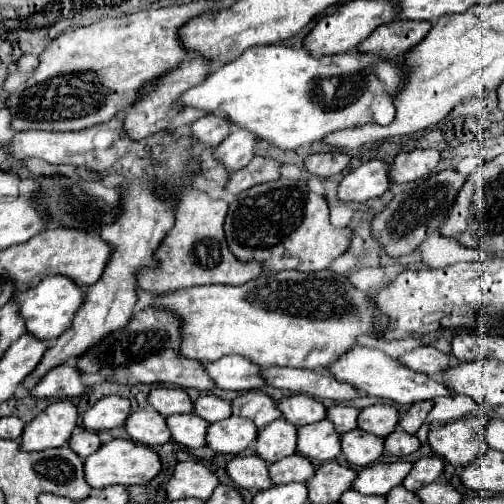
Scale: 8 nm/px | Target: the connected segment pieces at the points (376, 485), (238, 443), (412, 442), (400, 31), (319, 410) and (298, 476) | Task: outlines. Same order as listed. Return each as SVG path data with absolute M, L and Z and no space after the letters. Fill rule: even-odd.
M375 462L371 466L365 466L357 472L355 482L351 484L353 490L361 494L375 494L375 496L385 496L391 488L399 486L403 478L409 474L413 464L409 462Z
M229 416L225 420L209 424L205 438L207 438L207 446L213 452L239 454L257 438L257 428L247 418Z
M395 430L391 436L383 440L383 446L385 446L385 452L391 456L407 456L419 448L419 440L413 434Z
M395 20L391 24L379 26L369 38L365 38L357 50L381 54L383 58L401 58L407 50L415 48L431 30L431 22L403 22Z
M303 394L283 398L277 402L277 408L287 422L319 422L325 418L325 406L319 400Z
M291 454L279 462L269 466L269 478L273 484L289 484L289 482L307 482L313 476L313 464L301 456Z

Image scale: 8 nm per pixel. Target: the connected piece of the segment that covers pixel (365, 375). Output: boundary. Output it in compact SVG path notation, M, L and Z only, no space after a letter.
M353 346L349 352L345 352L335 364L331 364L329 372L341 380L349 382L351 386L363 390L369 396L379 396L379 398L389 398L397 404L415 404L423 400L437 400L441 396L451 394L443 382L437 382L429 378L427 374L415 374L415 370L407 370L407 366L399 366L395 358L387 356L381 350L375 348L365 348L365 346Z

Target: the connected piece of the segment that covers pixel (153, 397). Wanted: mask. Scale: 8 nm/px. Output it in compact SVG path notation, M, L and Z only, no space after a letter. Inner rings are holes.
M159 386L149 392L147 402L161 414L161 416L171 416L171 414L185 414L191 412L191 398L183 388L167 388Z

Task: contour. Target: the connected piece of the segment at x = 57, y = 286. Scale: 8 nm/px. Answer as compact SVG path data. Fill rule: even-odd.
M47 276L39 282L39 286L27 290L27 292L17 292L13 300L21 306L21 316L25 318L27 332L41 340L55 340L59 338L67 328L71 328L71 322L79 310L79 304L83 304L83 294L85 290L75 286L71 278L63 276Z

